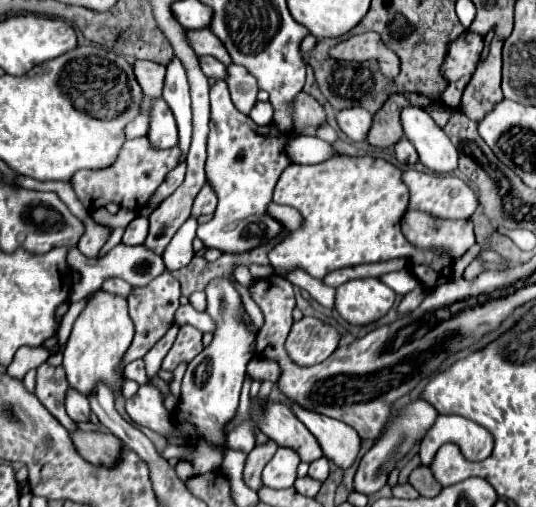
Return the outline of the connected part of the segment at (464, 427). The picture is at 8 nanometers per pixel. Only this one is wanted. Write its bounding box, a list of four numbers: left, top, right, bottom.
[421,415,493,465]

